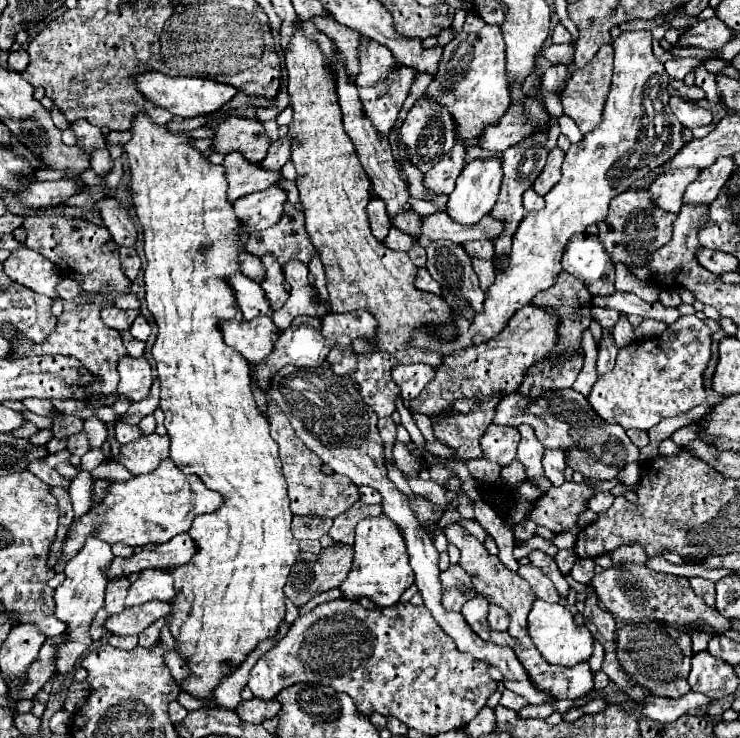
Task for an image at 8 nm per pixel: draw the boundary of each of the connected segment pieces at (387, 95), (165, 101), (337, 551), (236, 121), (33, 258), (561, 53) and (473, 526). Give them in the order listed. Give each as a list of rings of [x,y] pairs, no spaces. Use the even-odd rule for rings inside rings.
[[[398,66],[398,74],[390,82],[378,82],[378,86],[358,90],[364,112],[380,134],[390,134],[416,76],[418,72],[410,70],[410,66]]]
[[[146,72],[146,74],[140,74],[136,80],[138,80],[138,90],[148,100],[152,100],[156,106],[168,108],[174,116],[182,116],[182,118],[210,114],[212,110],[218,110],[220,106],[224,106],[236,94],[232,86],[226,86],[214,80],[204,80],[204,78],[170,78],[160,72]]]
[[[332,544],[328,548],[322,548],[322,552],[318,556],[310,556],[312,560],[302,560],[304,556],[300,554],[300,560],[290,568],[290,578],[284,586],[284,594],[296,604],[296,606],[302,606],[306,604],[310,598],[314,598],[316,594],[324,592],[324,590],[332,590],[332,588],[338,588],[350,566],[352,566],[352,558],[354,558],[354,550],[350,544]]]
[[[228,116],[214,136],[214,148],[222,154],[242,152],[250,162],[262,162],[270,148],[264,124],[248,116]]]
[[[22,246],[10,254],[10,258],[4,262],[4,270],[10,274],[10,278],[14,278],[14,282],[20,282],[52,300],[62,300],[56,292],[58,282],[62,282],[62,272],[58,272],[50,260],[42,258],[42,254]]]
[[[550,44],[548,48],[544,48],[544,56],[554,66],[556,64],[568,66],[572,62],[572,56],[574,56],[574,46],[572,44]]]
[[[462,519],[460,524],[464,526],[470,534],[476,536],[476,538],[484,544],[487,534],[475,519]]]

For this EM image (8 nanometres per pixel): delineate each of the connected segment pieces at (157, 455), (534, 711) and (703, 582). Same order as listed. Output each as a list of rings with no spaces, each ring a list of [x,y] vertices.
[[[148,434],[120,448],[120,462],[132,474],[146,474],[158,468],[158,464],[168,458],[170,452],[170,436],[164,434]]]
[[[524,706],[520,712],[518,712],[518,716],[520,718],[546,718],[546,716],[550,716],[554,710],[552,710],[552,706]]]
[[[690,578],[690,586],[692,590],[708,604],[714,606],[714,582],[706,580],[706,578]]]

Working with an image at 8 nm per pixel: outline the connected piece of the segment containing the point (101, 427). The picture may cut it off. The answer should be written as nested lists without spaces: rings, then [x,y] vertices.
[[[96,416],[88,418],[84,424],[84,432],[88,434],[90,440],[90,448],[100,448],[109,435],[109,431],[103,422],[100,422]]]

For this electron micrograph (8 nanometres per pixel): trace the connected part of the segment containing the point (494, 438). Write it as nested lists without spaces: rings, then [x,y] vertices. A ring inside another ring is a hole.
[[[490,424],[484,432],[484,436],[480,438],[482,458],[508,466],[516,458],[518,438],[520,438],[520,434],[516,428]]]

